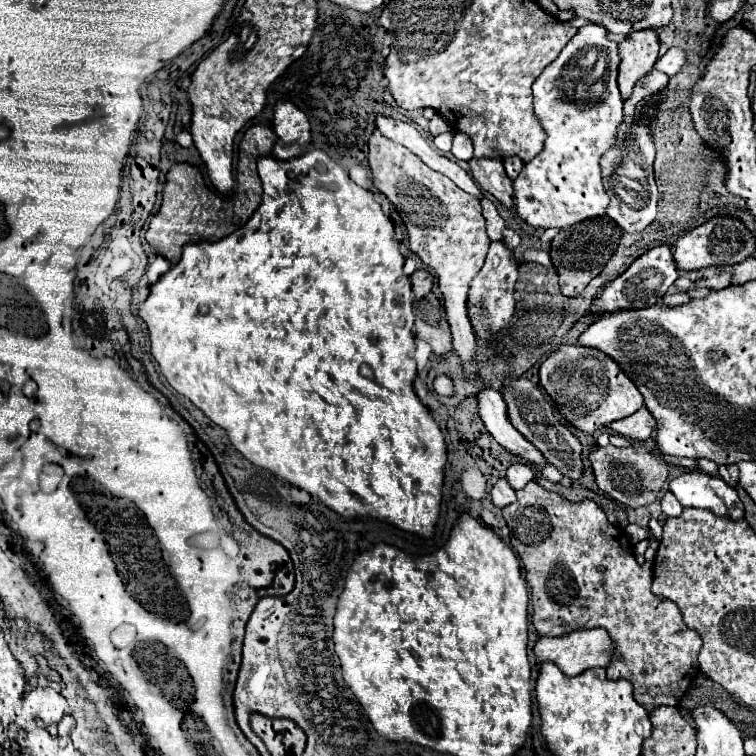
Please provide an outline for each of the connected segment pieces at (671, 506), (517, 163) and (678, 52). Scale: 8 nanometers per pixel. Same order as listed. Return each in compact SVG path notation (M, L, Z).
M666 492L662 498L662 512L670 518L680 516L682 514L682 504L676 500L676 496L672 492Z
M510 156L510 158L506 158L506 160L504 160L506 174L508 174L512 180L516 180L516 178L518 178L518 174L520 174L522 166L524 166L524 162L522 162L520 158L516 158L516 156Z
M668 48L668 52L654 66L664 74L674 76L680 72L684 62L686 62L686 52L682 48Z

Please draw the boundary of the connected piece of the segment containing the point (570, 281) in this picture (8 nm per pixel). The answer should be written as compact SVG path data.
M606 214L604 216L596 216L584 222L578 222L570 228L560 230L550 246L550 258L552 264L558 272L558 282L560 282L560 292L568 298L572 296L580 296L582 290L588 286L588 282L600 274L600 270L604 268L604 264L610 260L610 256L614 254L618 240L622 236L622 230L616 226L614 220L610 220Z

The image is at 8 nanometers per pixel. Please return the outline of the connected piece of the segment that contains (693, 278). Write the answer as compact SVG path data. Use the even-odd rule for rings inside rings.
M700 268L692 272L682 272L674 286L678 290L692 290L692 288L708 288L708 290L722 290L732 284L730 268Z

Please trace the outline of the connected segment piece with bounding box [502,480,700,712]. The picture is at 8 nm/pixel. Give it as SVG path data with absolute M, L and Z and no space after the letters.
M534 480L528 482L522 490L516 490L516 496L518 496L518 500L516 500L514 504L508 504L508 506L502 510L502 516L504 516L504 520L506 520L508 528L510 528L510 546L512 546L512 550L518 554L518 558L522 560L524 570L526 570L526 580L528 580L528 584L530 584L530 596L532 596L532 608L534 608L534 610L532 610L532 622L534 622L536 632L538 632L540 636L550 636L550 638L554 638L554 636L564 636L564 634L568 634L568 632L572 632L572 630L576 630L576 628L594 628L594 626L600 626L600 628L608 630L610 638L612 638L614 644L616 644L616 656L612 658L610 666L606 668L606 670L608 670L608 678L610 678L610 680L620 680L620 678L624 678L624 680L628 680L628 682L632 682L632 686L634 686L634 700L636 700L638 704L642 704L648 712L650 712L652 708L658 708L658 706L678 706L680 698L686 694L686 690L690 688L690 682L692 682L694 676L698 674L698 664L696 664L696 660L698 660L698 652L700 652L700 636L696 636L696 632L692 632L692 630L684 624L684 620L682 620L682 616L680 616L680 610L676 610L676 606L674 606L672 602L666 604L666 600L662 600L662 598L658 598L658 596L652 594L653 561L647 560L642 565L638 564L636 558L632 556L630 546L626 544L626 538L624 538L622 530L616 528L616 526L612 526L612 524L608 522L606 514L602 512L602 508L600 508L598 504L594 504L592 500L584 500L584 502L572 504L572 502L568 502L566 498L562 498L560 494L554 494L554 492L544 490L544 488L542 488L540 484L536 484Z

